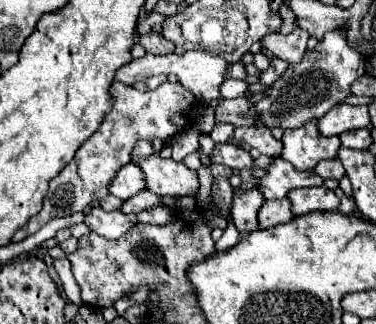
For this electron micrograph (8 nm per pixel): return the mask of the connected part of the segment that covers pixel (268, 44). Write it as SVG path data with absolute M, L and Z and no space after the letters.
M295 28L287 36L283 36L279 32L269 32L261 40L261 48L267 50L269 54L293 64L305 52L305 30L303 28Z

